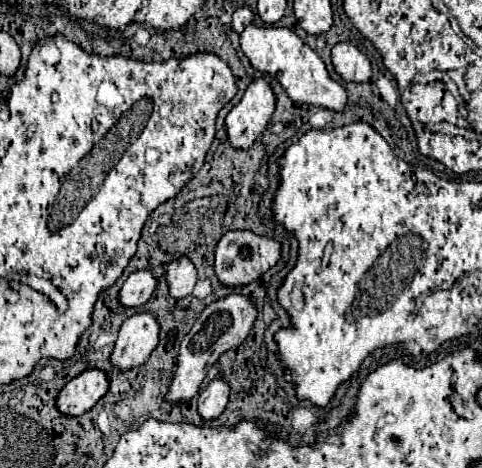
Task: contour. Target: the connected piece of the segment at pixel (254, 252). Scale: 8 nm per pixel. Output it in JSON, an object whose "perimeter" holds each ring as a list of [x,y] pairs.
{"perimeter":[[[227,231],[217,243],[213,269],[221,285],[241,287],[241,285],[249,285],[251,281],[259,279],[267,269],[271,269],[279,261],[279,257],[281,257],[281,243],[259,237],[251,231]]]}

